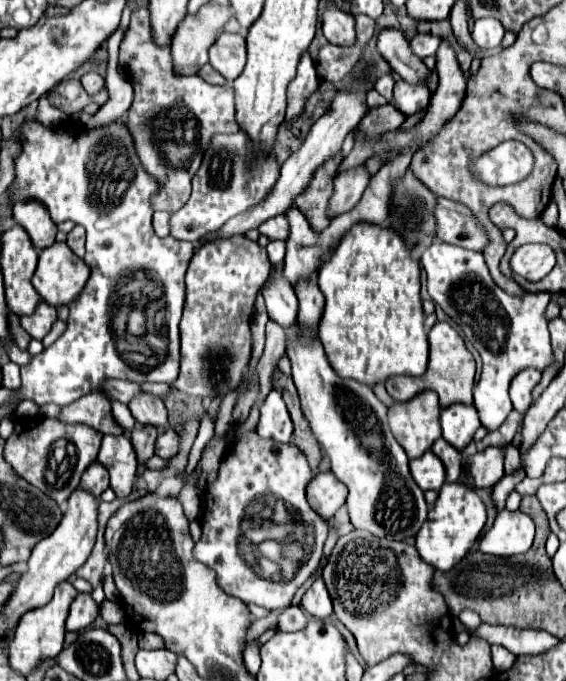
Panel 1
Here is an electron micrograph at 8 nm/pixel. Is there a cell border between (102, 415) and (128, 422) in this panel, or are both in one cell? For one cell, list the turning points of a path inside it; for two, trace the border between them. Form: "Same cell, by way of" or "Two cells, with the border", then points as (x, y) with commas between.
Two cells, with the border (111, 399), (111, 408), (113, 416), (115, 416), (116, 423), (119, 423), (120, 427), (124, 428), (125, 434)

